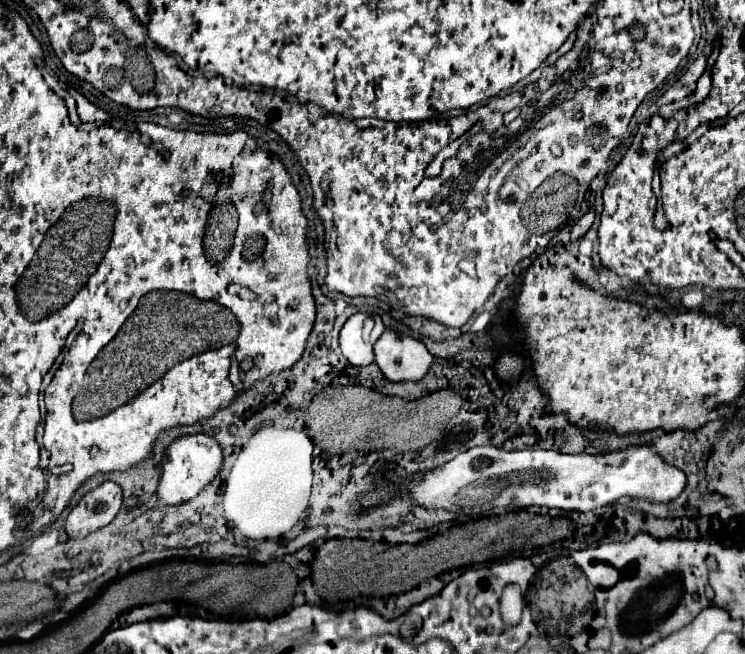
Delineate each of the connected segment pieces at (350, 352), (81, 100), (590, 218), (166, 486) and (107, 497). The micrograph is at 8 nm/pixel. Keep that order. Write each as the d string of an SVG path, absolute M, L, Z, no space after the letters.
M354 313L352 317L348 317L348 321L344 323L344 327L340 331L340 351L354 367L370 365L374 361L372 345L378 341L378 337L384 331L382 319L378 315L374 315L374 327L366 339L362 333L366 317L368 317L366 313Z
M76 94L75 102L78 116L83 123L95 122L99 117L98 113L102 113L100 108L91 103L82 94Z
M586 213L586 215L572 227L572 231L570 231L570 241L582 239L584 233L592 227L592 223L594 223L594 213Z
M182 435L176 437L160 463L160 479L156 487L156 497L164 505L180 505L198 495L198 491L214 479L222 467L222 449L208 435Z
M104 481L96 489L84 493L66 517L66 533L72 539L82 539L88 533L108 525L122 505L122 489L114 481Z

